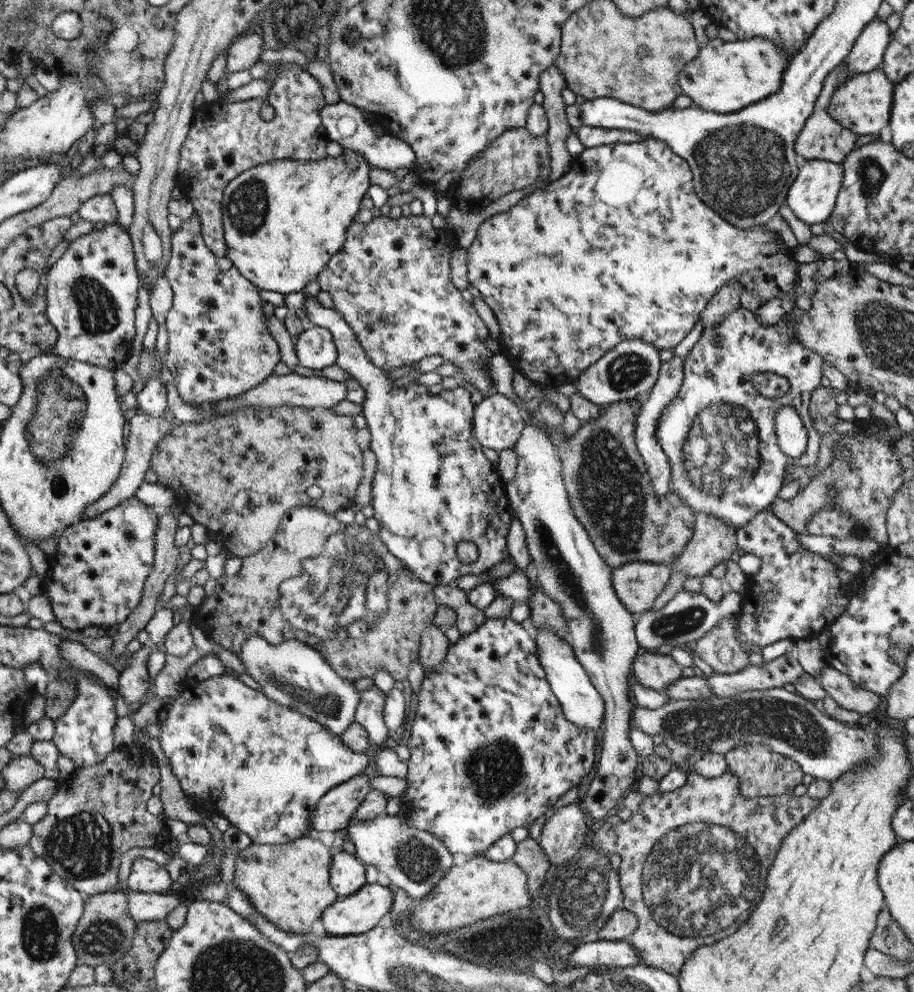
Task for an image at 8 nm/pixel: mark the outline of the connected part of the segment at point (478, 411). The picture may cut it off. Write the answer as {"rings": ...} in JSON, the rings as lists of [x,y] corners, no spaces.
{"rings":[[[490,394],[490,396],[482,395],[477,398],[474,416],[474,434],[473,437],[484,448],[490,450],[506,450],[511,449],[522,434],[524,429],[525,414],[521,415],[518,406],[506,396],[500,394]]]}

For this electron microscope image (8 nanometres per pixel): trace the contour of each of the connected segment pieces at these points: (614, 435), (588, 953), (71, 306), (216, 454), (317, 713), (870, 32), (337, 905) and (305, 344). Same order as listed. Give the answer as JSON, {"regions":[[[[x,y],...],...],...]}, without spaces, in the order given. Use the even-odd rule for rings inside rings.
{"regions":[[[[634,398],[630,401],[612,403],[607,409],[602,410],[598,418],[592,418],[590,422],[581,424],[573,437],[566,437],[565,441],[559,441],[557,433],[549,430],[546,434],[553,439],[554,450],[558,451],[558,458],[563,465],[564,486],[568,491],[568,498],[576,518],[591,536],[598,553],[608,566],[613,569],[633,562],[674,563],[674,559],[686,549],[688,541],[694,532],[696,510],[686,506],[670,489],[670,495],[658,496],[654,492],[652,480],[648,475],[642,458],[639,457],[636,446],[636,417],[640,412],[642,398]]],[[[598,940],[576,946],[570,954],[568,966],[634,966],[639,963],[633,947],[625,941]]],[[[118,222],[106,223],[101,230],[93,230],[76,238],[69,244],[64,254],[56,260],[47,273],[46,298],[48,299],[48,317],[52,326],[57,328],[58,339],[51,348],[52,354],[63,358],[88,362],[93,366],[108,368],[116,372],[128,359],[128,352],[134,340],[134,310],[136,310],[136,292],[138,278],[134,264],[134,250],[129,231]]],[[[256,406],[231,414],[211,417],[198,423],[178,423],[176,428],[166,433],[166,436],[158,441],[149,469],[158,475],[158,483],[170,487],[176,493],[181,500],[177,505],[184,513],[190,515],[195,523],[204,525],[212,532],[217,532],[216,540],[220,541],[225,549],[228,549],[229,555],[236,555],[244,559],[257,553],[272,537],[276,536],[275,533],[279,532],[282,520],[285,520],[289,511],[294,508],[314,507],[320,508],[324,513],[335,514],[342,508],[354,506],[356,489],[360,486],[363,476],[363,450],[356,443],[356,432],[358,432],[358,428],[354,424],[354,417],[338,416],[332,409],[317,407],[312,410],[302,406]],[[310,486],[320,486],[322,496],[318,499],[311,498],[308,495]]],[[[306,630],[300,632],[304,640],[294,638],[278,644],[269,643],[261,635],[250,636],[240,647],[237,657],[246,668],[246,674],[258,682],[260,690],[266,696],[280,705],[290,706],[302,714],[309,715],[334,734],[342,736],[356,720],[357,708],[364,692],[356,688],[354,679],[339,675],[332,663],[312,647],[322,639]]],[[[874,18],[860,33],[854,48],[845,58],[844,76],[856,76],[880,67],[890,41],[890,29],[884,21]]],[[[367,884],[363,889],[338,900],[322,913],[322,926],[329,936],[368,933],[377,928],[394,903],[393,892],[380,884]]],[[[314,326],[299,335],[295,342],[298,361],[304,368],[320,372],[322,368],[336,364],[335,342],[332,332],[325,327]]]]}

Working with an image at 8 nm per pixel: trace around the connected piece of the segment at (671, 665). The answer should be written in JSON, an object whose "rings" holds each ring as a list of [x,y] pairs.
{"rings":[[[642,651],[634,659],[633,671],[638,683],[660,692],[670,683],[688,674],[668,651]]]}

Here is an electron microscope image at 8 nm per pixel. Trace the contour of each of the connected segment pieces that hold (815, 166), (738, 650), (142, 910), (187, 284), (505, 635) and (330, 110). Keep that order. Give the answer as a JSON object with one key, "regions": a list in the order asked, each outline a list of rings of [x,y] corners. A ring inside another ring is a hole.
{"regions":[[[[807,160],[799,167],[798,176],[794,179],[785,198],[785,209],[789,209],[808,226],[827,222],[835,207],[835,202],[844,180],[844,170],[840,163],[827,160]]],[[[737,614],[720,619],[701,639],[693,644],[695,653],[716,674],[734,674],[749,665],[749,654],[735,636]]],[[[127,891],[128,914],[136,921],[166,920],[170,911],[183,904],[180,896],[167,892],[165,894]]],[[[194,212],[172,232],[172,256],[165,272],[173,292],[173,306],[164,320],[168,331],[166,368],[184,403],[194,407],[245,394],[270,377],[270,372],[280,362],[278,344],[266,328],[267,314],[262,312],[260,289],[234,266],[231,259],[215,255],[209,249],[201,228],[201,218]]],[[[492,617],[492,618],[486,618],[486,621],[484,621],[484,622],[483,622],[483,623],[482,623],[482,625],[480,625],[480,626],[479,626],[479,627],[478,627],[478,629],[476,629],[476,630],[474,630],[474,632],[473,632],[473,633],[466,633],[466,635],[461,635],[461,637],[460,637],[460,639],[458,639],[458,641],[457,641],[457,642],[456,642],[456,643],[450,643],[450,646],[449,646],[449,647],[448,647],[448,650],[447,650],[447,651],[446,651],[446,657],[444,657],[444,661],[442,661],[442,665],[440,665],[440,669],[436,669],[436,671],[428,671],[428,673],[425,673],[425,675],[424,675],[424,679],[422,679],[422,683],[420,683],[420,691],[418,691],[418,696],[417,696],[417,698],[418,698],[418,707],[417,707],[417,708],[416,708],[416,713],[415,713],[415,714],[414,714],[414,720],[412,720],[412,732],[411,732],[411,733],[410,733],[410,734],[409,734],[409,735],[408,735],[408,737],[407,737],[407,740],[408,740],[408,741],[407,741],[407,743],[406,743],[406,744],[407,744],[407,747],[408,747],[408,748],[409,748],[409,750],[410,750],[410,754],[411,754],[411,755],[410,755],[410,760],[409,760],[409,761],[408,761],[408,762],[407,762],[407,764],[408,764],[408,775],[407,775],[407,776],[406,776],[406,777],[405,777],[405,779],[406,779],[406,784],[408,784],[408,787],[406,787],[406,791],[405,791],[405,792],[404,792],[404,793],[403,793],[403,794],[402,794],[402,795],[401,795],[401,796],[400,796],[400,800],[402,800],[402,808],[404,808],[404,807],[407,807],[407,809],[408,809],[408,811],[409,811],[409,812],[410,812],[410,813],[411,813],[411,814],[409,814],[409,816],[405,816],[405,817],[403,817],[403,816],[402,816],[402,815],[401,815],[401,814],[398,814],[398,816],[400,816],[400,817],[402,817],[402,818],[405,818],[405,822],[406,822],[406,823],[407,823],[407,824],[408,824],[408,825],[409,825],[409,828],[412,828],[412,829],[414,829],[414,830],[416,830],[416,829],[417,829],[417,830],[422,830],[422,831],[425,831],[425,832],[428,832],[428,833],[429,833],[429,834],[430,834],[430,835],[431,835],[431,836],[434,836],[434,837],[435,837],[435,838],[436,838],[436,839],[437,839],[437,840],[438,840],[438,841],[439,841],[439,842],[440,842],[440,843],[441,843],[441,844],[442,844],[442,845],[443,845],[443,846],[446,846],[446,847],[447,847],[447,850],[448,850],[448,851],[449,851],[449,852],[450,852],[450,853],[451,853],[451,854],[452,854],[452,855],[454,855],[454,854],[464,854],[464,855],[466,855],[466,856],[467,856],[467,857],[468,857],[468,858],[469,858],[469,857],[471,857],[471,856],[478,856],[478,855],[480,855],[480,854],[483,854],[483,853],[484,853],[484,852],[485,852],[485,851],[486,851],[486,850],[488,850],[488,848],[490,848],[490,846],[492,846],[492,844],[494,844],[494,842],[497,842],[497,841],[498,841],[498,840],[499,840],[499,839],[500,839],[500,838],[503,838],[503,837],[504,837],[504,836],[505,836],[505,834],[506,834],[506,833],[510,833],[510,832],[511,832],[511,831],[513,831],[513,830],[514,830],[514,829],[516,829],[516,828],[518,828],[518,826],[524,826],[524,824],[530,824],[530,825],[532,825],[532,824],[534,824],[534,823],[535,823],[535,822],[536,822],[536,821],[537,821],[537,820],[538,820],[538,819],[543,819],[543,816],[544,816],[544,814],[545,814],[545,813],[546,813],[546,812],[547,812],[547,809],[548,809],[548,808],[550,808],[550,807],[553,807],[553,805],[554,805],[554,804],[555,804],[555,803],[556,803],[556,802],[557,802],[557,800],[558,800],[558,799],[559,799],[559,798],[560,798],[560,796],[562,796],[562,795],[564,795],[564,793],[566,793],[566,792],[568,792],[568,790],[570,790],[570,788],[572,788],[572,787],[576,787],[576,786],[577,786],[577,785],[578,785],[578,784],[580,784],[580,782],[581,782],[581,781],[582,781],[582,778],[584,778],[584,776],[586,776],[586,774],[588,774],[588,773],[589,773],[589,772],[590,772],[590,770],[592,770],[592,768],[594,768],[594,764],[596,764],[596,754],[595,754],[595,753],[594,753],[594,752],[596,752],[596,731],[594,731],[594,729],[582,729],[582,728],[580,728],[580,727],[578,727],[578,725],[576,725],[576,723],[573,723],[573,722],[570,722],[570,721],[568,721],[568,719],[566,719],[566,717],[564,717],[564,713],[563,713],[563,710],[562,710],[562,707],[561,707],[561,704],[560,704],[560,702],[559,702],[559,700],[558,700],[558,698],[557,698],[557,696],[556,696],[556,695],[555,695],[555,694],[554,694],[554,693],[553,693],[553,692],[552,692],[552,689],[551,689],[551,688],[550,688],[550,685],[549,685],[549,682],[548,682],[548,680],[547,680],[547,678],[546,678],[546,672],[545,672],[545,670],[544,670],[544,669],[543,669],[543,668],[542,668],[542,666],[540,666],[540,662],[538,662],[538,646],[536,646],[536,642],[535,642],[535,640],[533,640],[533,639],[532,639],[532,636],[530,636],[530,634],[529,634],[529,633],[528,633],[528,632],[527,632],[527,629],[526,629],[526,628],[524,628],[524,627],[523,627],[523,626],[522,626],[522,624],[520,624],[520,623],[517,623],[517,622],[516,622],[516,621],[514,621],[514,620],[513,620],[513,619],[511,619],[511,618],[510,618],[510,617],[502,617],[502,618],[496,618],[496,617]]],[[[340,100],[334,104],[327,103],[322,106],[321,110],[322,123],[329,131],[331,141],[340,143],[343,147],[348,147],[357,151],[366,157],[366,161],[374,168],[385,168],[386,170],[394,171],[396,168],[412,169],[416,164],[416,155],[406,141],[398,137],[392,137],[390,134],[378,136],[362,115],[362,110],[344,100]]]]}

